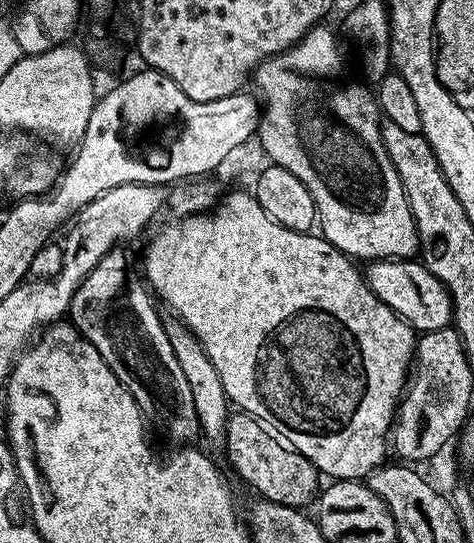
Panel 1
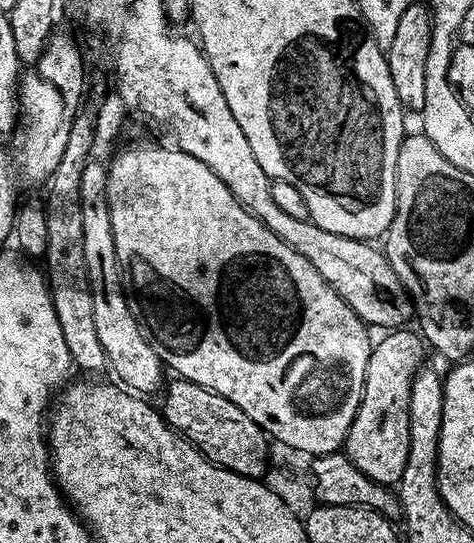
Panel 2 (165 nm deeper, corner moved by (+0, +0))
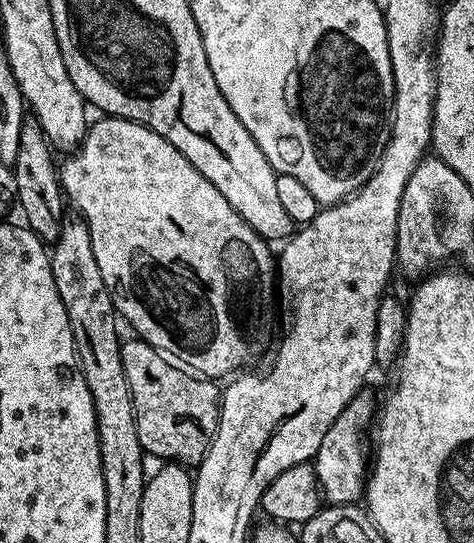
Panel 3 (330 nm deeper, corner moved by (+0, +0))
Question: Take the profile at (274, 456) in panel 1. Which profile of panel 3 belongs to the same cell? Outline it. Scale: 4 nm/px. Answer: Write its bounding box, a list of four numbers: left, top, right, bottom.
[120,338,221,466]

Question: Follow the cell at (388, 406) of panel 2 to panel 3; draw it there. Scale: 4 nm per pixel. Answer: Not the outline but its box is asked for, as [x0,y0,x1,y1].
[313,398,374,504]

